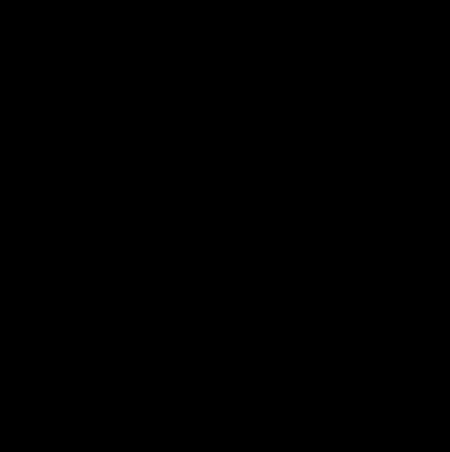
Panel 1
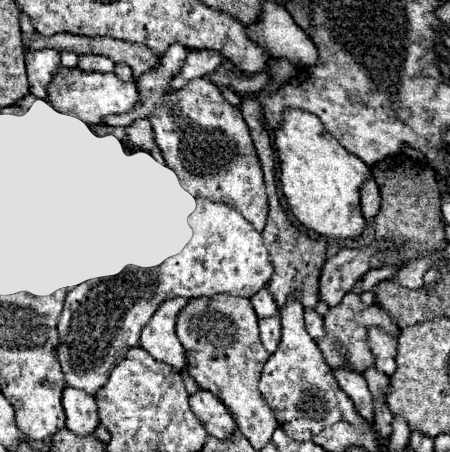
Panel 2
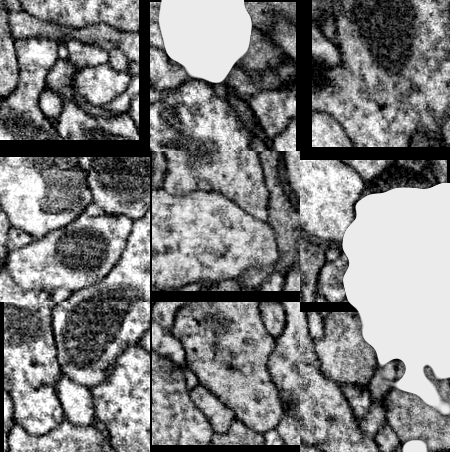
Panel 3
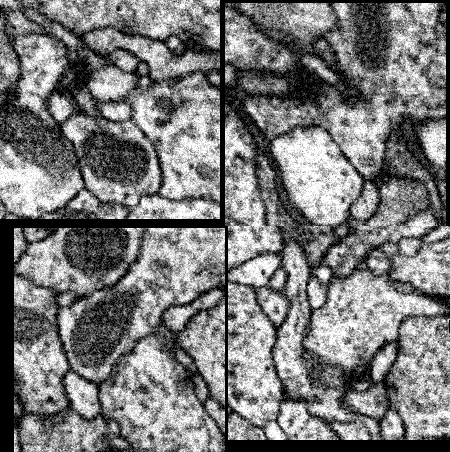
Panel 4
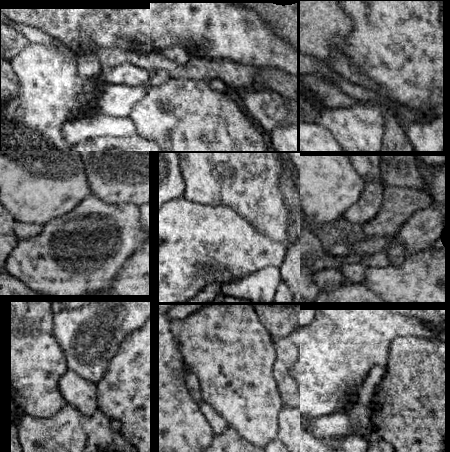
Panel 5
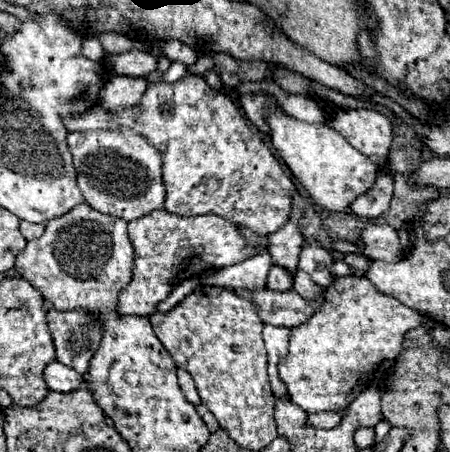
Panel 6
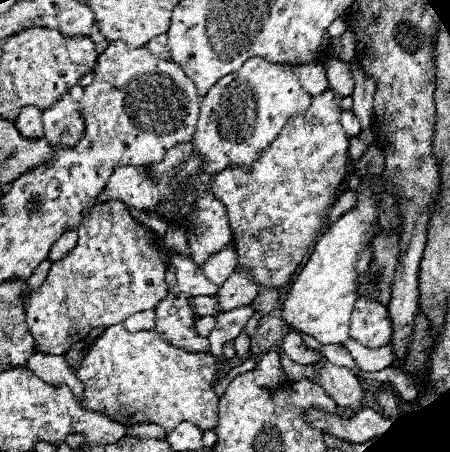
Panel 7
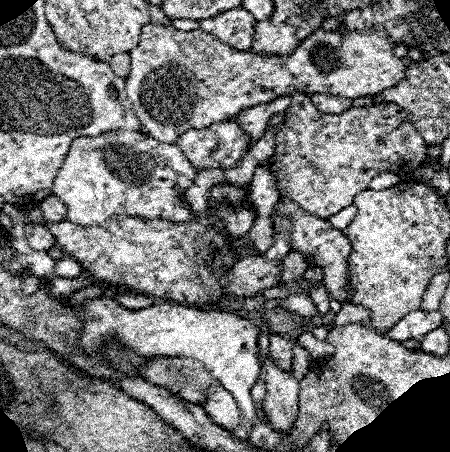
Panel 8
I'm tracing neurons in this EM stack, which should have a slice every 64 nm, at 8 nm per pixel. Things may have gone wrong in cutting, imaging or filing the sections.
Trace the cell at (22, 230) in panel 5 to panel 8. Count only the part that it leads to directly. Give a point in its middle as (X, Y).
(121, 64)

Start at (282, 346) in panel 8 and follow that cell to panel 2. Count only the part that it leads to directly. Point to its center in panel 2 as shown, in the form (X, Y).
(370, 196)

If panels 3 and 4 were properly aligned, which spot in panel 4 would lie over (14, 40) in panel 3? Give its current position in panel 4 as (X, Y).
(19, 43)

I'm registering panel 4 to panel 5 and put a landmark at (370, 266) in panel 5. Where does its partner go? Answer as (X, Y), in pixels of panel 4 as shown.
(381, 247)

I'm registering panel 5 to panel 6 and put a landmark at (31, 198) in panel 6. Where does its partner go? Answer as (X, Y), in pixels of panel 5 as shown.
(35, 197)

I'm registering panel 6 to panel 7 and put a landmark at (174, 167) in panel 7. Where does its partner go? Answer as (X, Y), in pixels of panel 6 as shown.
(142, 251)

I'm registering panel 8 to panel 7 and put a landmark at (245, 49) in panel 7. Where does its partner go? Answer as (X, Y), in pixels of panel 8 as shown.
(69, 131)

